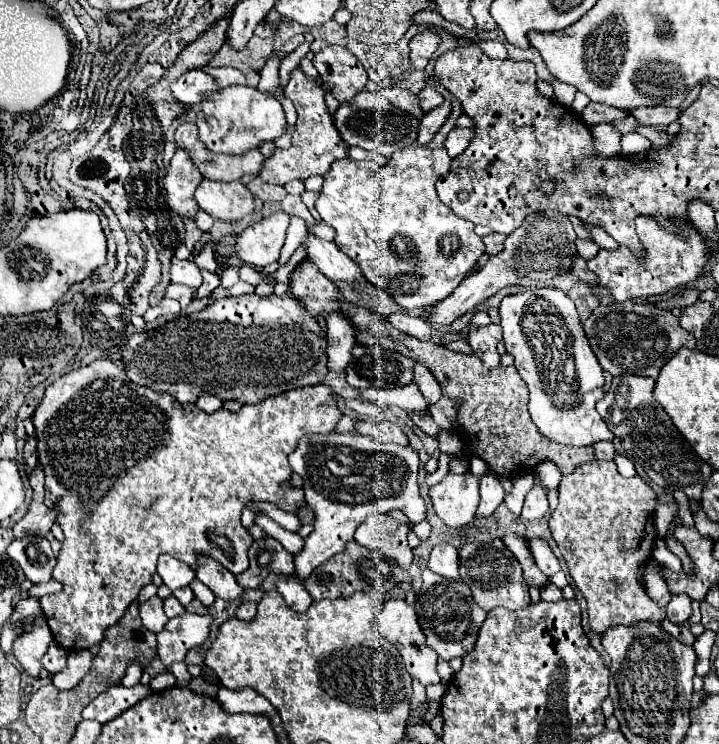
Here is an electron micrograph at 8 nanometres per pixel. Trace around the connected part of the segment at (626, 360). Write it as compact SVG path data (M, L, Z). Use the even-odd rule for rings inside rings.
M634 302L598 306L584 322L584 332L600 366L612 376L638 374L656 378L664 362L668 362L678 348L694 348L696 342L694 336L678 324L678 318L670 310Z

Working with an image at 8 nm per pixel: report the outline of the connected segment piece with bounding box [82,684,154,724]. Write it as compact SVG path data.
M122 684L108 688L100 696L96 696L82 712L82 718L86 720L98 720L100 724L106 724L114 718L118 718L124 710L132 708L136 702L146 698L148 694L154 694L150 686L136 684L132 688L126 688Z

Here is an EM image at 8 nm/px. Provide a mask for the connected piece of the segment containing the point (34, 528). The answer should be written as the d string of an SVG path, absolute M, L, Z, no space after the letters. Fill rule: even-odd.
M36 466L30 474L30 486L34 490L34 500L28 506L26 516L14 524L12 532L14 538L22 538L28 534L34 536L48 536L50 526L56 522L56 510L48 508L44 504L44 472L40 466Z

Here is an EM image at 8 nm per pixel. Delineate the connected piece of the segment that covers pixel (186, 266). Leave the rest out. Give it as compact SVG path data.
M172 258L170 276L172 276L172 282L186 284L190 288L200 288L200 284L202 284L202 272L200 272L200 268L196 266L194 260Z

